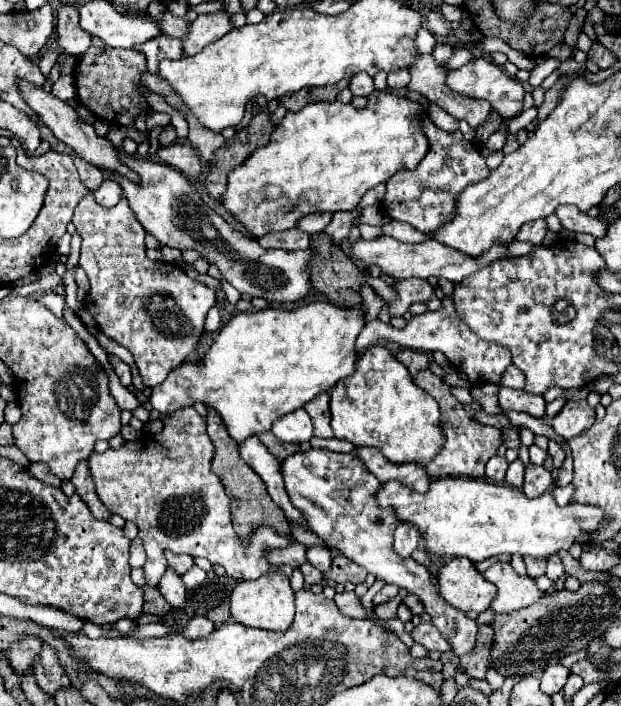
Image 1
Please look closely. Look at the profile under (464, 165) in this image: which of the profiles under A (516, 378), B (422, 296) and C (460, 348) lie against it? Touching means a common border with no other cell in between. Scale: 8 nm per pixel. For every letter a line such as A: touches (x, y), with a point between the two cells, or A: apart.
A: apart
B: apart
C: apart

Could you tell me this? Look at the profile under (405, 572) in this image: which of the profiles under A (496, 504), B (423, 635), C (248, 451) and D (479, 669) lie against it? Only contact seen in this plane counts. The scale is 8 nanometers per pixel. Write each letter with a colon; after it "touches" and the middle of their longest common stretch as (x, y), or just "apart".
A: touches (387, 506)
B: touches (442, 635)
C: touches (289, 498)
D: touches (474, 645)

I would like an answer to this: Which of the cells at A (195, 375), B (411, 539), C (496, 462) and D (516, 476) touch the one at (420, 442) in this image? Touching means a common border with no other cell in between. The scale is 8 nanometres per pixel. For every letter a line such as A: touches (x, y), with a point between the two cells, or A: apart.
A: touches (345, 376)
B: apart
C: apart
D: apart

